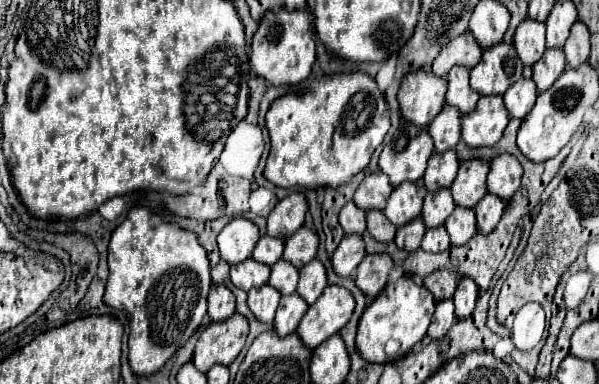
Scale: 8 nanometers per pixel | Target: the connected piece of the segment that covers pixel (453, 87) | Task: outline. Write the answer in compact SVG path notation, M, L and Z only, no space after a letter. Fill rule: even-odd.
M462 65L452 67L446 77L448 79L446 103L458 107L462 115L470 113L476 107L476 101L480 99L480 95L468 85L468 77L470 77L470 69L466 69Z

